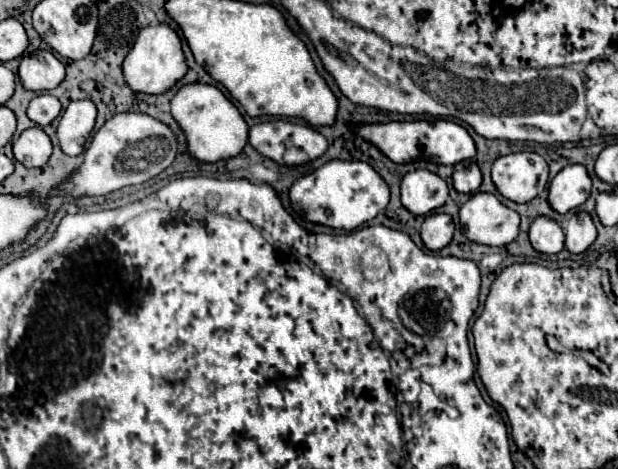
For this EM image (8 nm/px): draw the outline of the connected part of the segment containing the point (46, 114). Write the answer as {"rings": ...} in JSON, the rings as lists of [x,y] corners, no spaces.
{"rings":[[[49,93],[37,95],[37,97],[29,103],[29,109],[27,109],[27,117],[29,117],[31,121],[35,121],[39,127],[49,125],[59,113],[61,113],[61,103],[59,103],[57,97],[53,97],[53,95],[49,95]]]}

